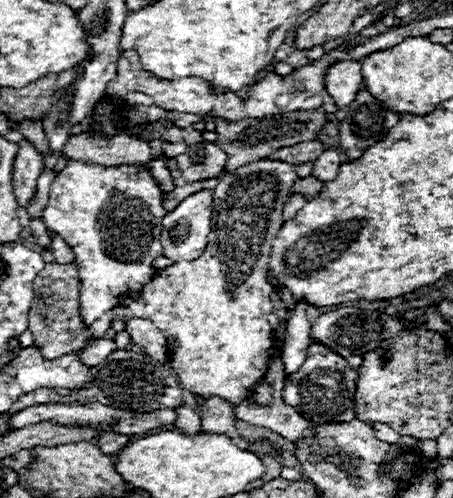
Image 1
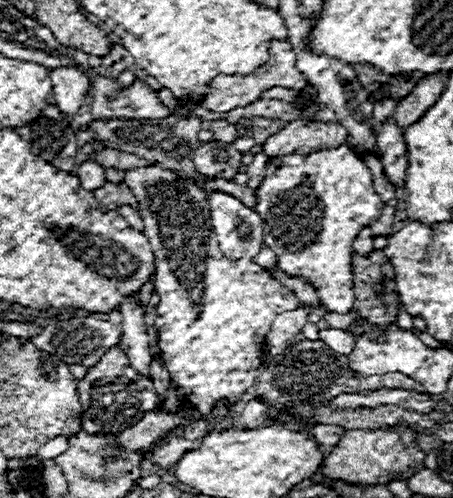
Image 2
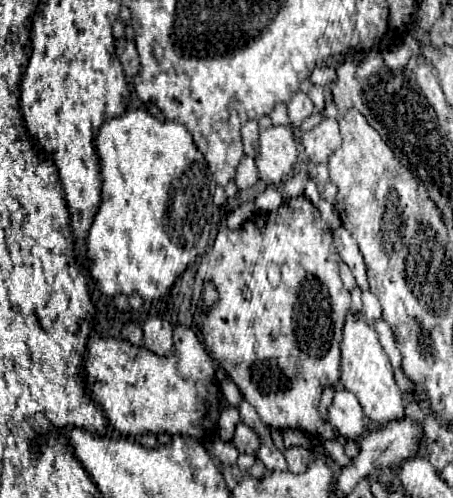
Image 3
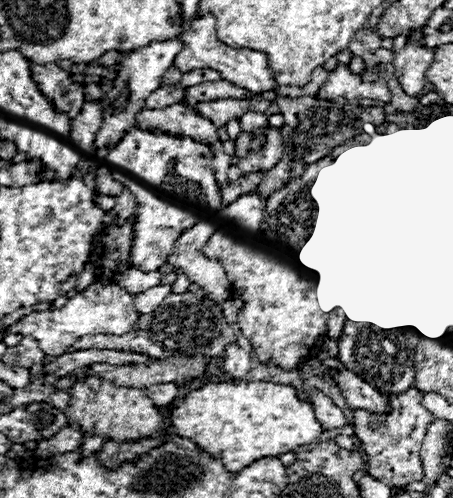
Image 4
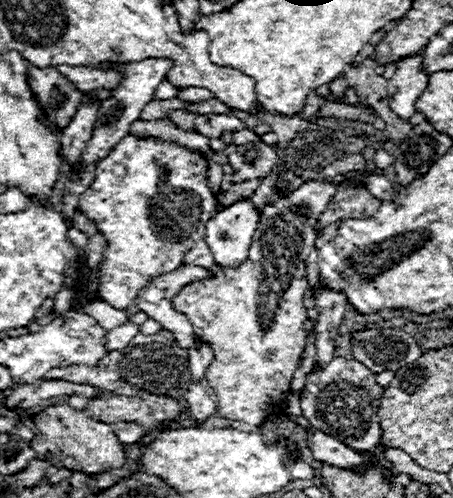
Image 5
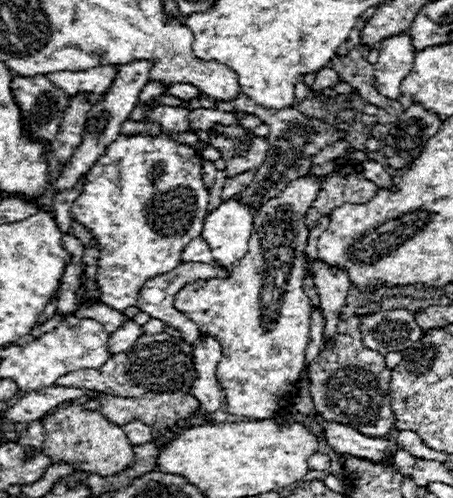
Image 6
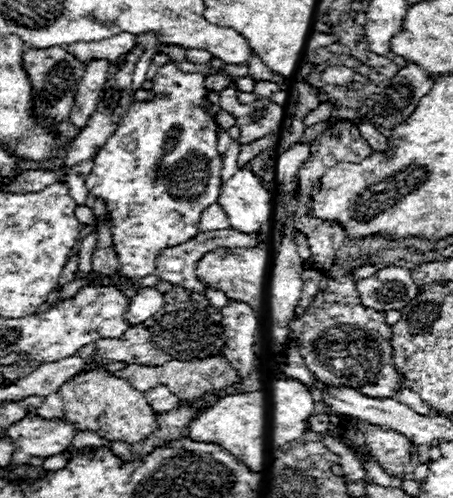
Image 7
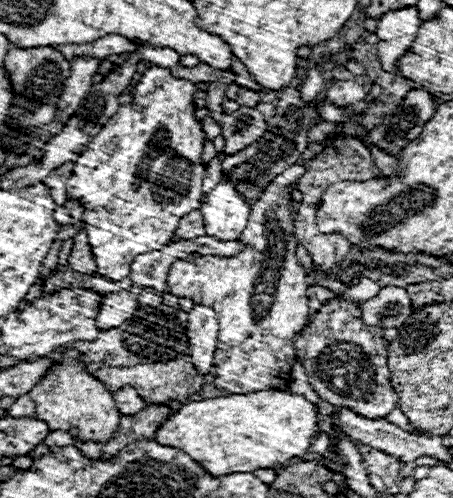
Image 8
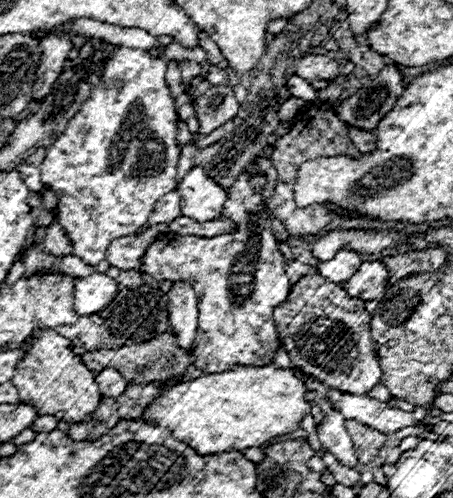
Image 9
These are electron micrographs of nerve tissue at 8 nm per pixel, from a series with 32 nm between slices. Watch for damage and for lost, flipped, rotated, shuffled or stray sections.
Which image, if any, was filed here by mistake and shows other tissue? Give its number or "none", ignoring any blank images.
3

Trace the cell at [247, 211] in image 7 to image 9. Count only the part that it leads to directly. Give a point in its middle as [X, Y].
[201, 198]

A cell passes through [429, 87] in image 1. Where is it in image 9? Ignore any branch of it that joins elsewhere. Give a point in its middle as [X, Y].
[419, 29]

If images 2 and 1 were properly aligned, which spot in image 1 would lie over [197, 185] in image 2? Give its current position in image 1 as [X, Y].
[222, 184]

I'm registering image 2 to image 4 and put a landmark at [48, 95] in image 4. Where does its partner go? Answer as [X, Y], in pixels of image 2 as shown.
[430, 107]

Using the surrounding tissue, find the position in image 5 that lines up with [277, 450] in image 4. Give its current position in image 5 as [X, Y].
[240, 496]

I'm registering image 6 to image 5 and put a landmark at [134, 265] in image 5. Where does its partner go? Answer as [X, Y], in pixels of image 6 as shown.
[133, 266]

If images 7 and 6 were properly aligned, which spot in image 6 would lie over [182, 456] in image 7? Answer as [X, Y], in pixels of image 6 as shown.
[154, 487]

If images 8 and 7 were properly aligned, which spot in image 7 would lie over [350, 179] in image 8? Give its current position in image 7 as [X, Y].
[346, 161]

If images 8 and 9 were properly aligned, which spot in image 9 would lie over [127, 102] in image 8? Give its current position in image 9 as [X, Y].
[99, 86]

